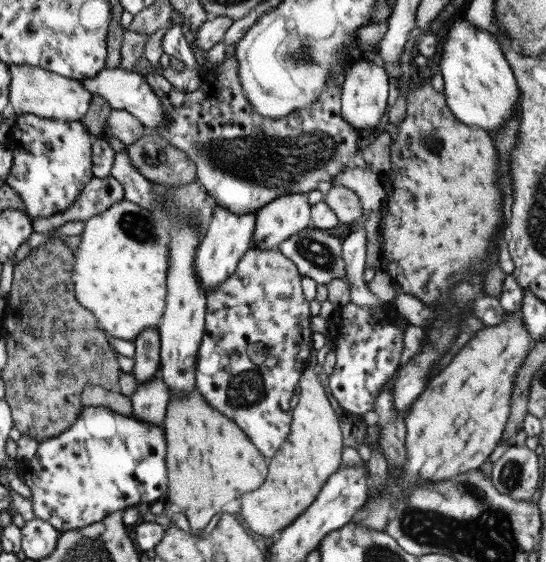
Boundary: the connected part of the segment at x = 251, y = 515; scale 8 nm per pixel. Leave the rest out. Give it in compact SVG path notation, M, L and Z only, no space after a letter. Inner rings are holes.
M307 366L297 384L299 394L298 404L292 410L290 432L283 445L269 460L268 476L264 484L256 490L245 492L241 496L241 518L244 518L247 526L254 532L265 537L272 537L274 532L284 530L293 520L296 520L316 500L322 485L328 482L332 474L336 474L341 466L341 454L345 444L343 443L342 429L338 414L335 412L332 400L328 399L328 391L324 377L320 377L315 370Z

